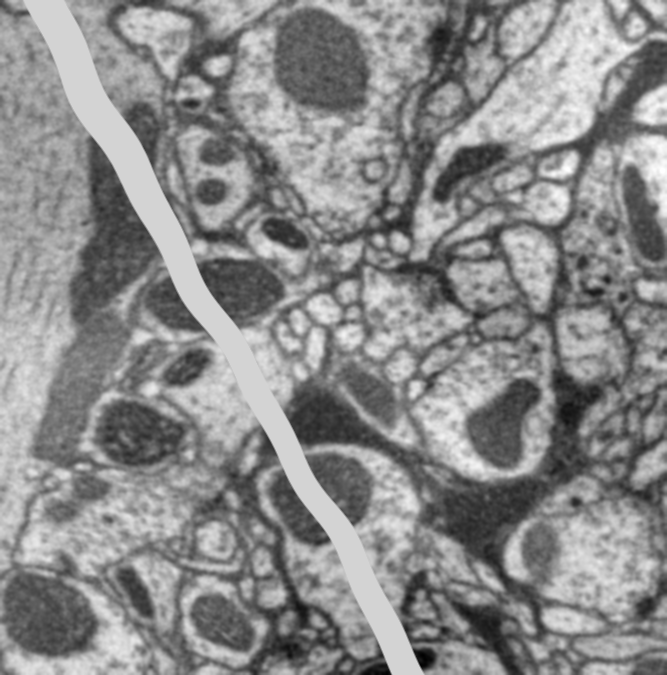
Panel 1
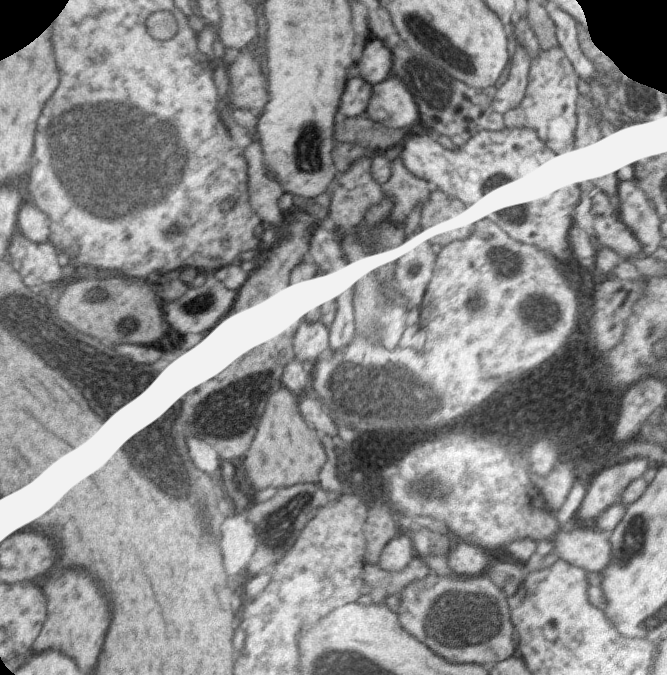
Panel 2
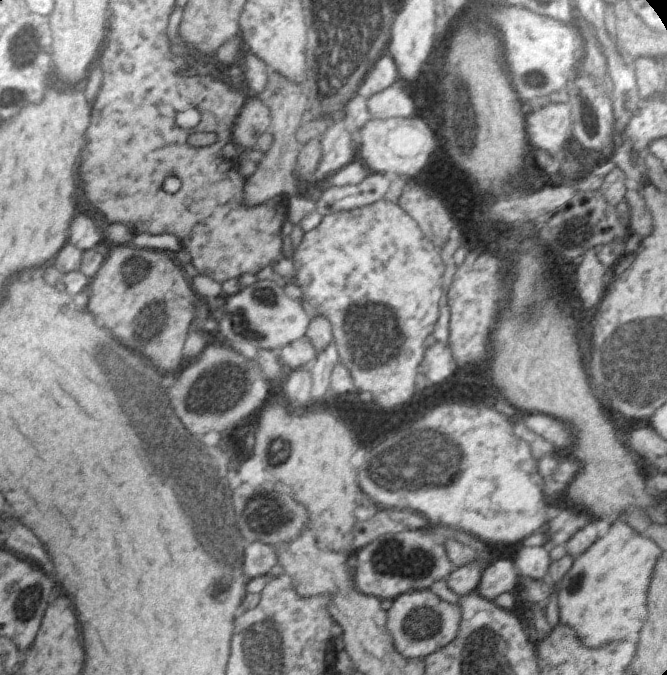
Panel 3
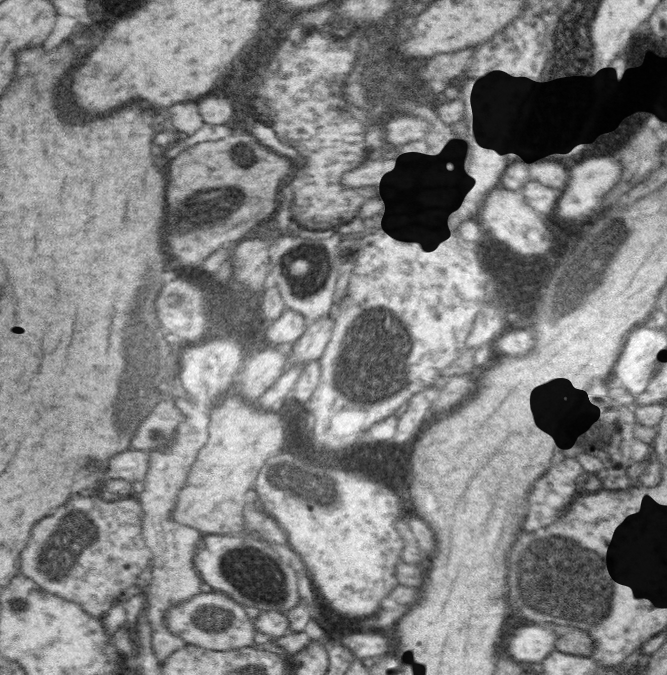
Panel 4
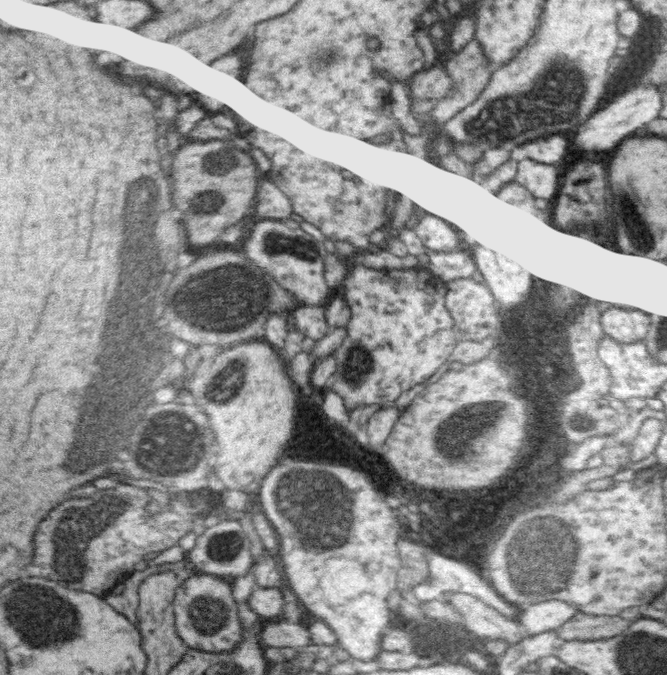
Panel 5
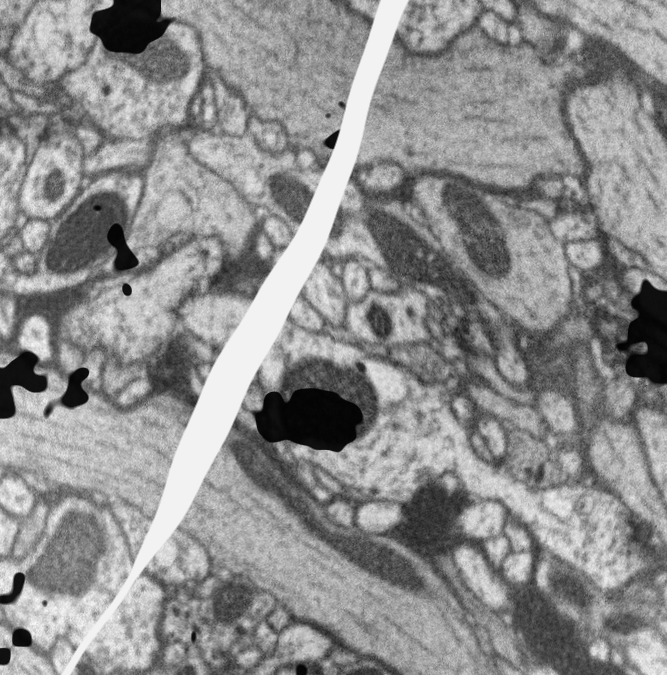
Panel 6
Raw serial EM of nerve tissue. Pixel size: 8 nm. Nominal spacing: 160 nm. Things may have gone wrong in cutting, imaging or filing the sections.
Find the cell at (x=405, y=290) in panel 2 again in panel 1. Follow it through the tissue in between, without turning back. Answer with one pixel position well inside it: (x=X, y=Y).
(x=444, y=353)

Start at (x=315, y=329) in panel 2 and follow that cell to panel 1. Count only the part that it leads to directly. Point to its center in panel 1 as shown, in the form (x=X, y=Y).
(x=324, y=311)

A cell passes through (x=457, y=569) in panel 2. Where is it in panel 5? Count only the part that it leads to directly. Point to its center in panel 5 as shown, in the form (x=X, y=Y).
(x=266, y=603)

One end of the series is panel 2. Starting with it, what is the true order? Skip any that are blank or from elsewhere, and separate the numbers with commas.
2, 1, 5, 3, 4, 6

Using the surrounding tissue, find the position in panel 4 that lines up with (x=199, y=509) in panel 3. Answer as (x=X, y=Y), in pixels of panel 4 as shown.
(x=119, y=392)

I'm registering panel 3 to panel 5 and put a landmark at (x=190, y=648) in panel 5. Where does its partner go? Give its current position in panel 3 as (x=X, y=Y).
(x=431, y=658)

